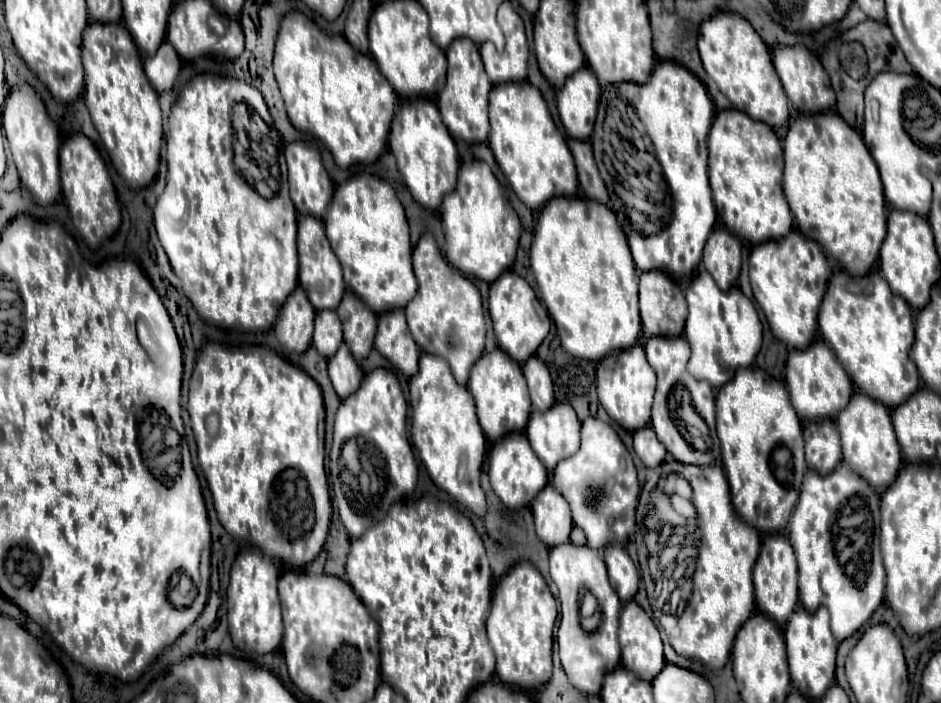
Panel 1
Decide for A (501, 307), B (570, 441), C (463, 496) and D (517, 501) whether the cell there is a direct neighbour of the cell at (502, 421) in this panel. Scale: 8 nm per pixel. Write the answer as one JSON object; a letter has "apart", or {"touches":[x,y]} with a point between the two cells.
{"A":{"touches":[509,355]},"B":{"touches":[527,422]},"C":{"touches":[476,415]},"D":{"touches":[506,435]}}

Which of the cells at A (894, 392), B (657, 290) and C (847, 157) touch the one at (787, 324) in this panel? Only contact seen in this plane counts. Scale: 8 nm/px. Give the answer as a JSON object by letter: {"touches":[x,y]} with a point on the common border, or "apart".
{"A":{"touches":[821,302]},"B":"apart","C":{"touches":[814,240]}}

